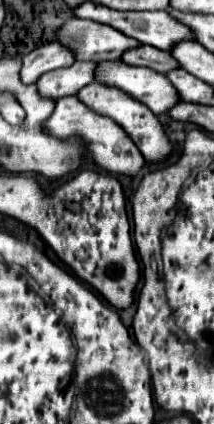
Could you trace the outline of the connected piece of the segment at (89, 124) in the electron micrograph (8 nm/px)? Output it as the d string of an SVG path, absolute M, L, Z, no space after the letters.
M65 96L65 98L57 100L55 112L47 120L45 130L61 140L67 140L71 136L81 136L83 142L87 140L89 154L95 158L95 162L103 170L107 170L111 174L125 174L129 178L135 178L139 174L139 170L145 166L145 160L143 160L139 148L135 146L135 142L129 138L129 134L115 120L89 110L77 96Z

